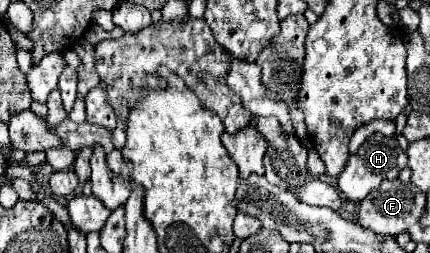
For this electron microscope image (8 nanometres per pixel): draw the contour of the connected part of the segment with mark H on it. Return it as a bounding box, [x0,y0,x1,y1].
[338,132,406,202]

